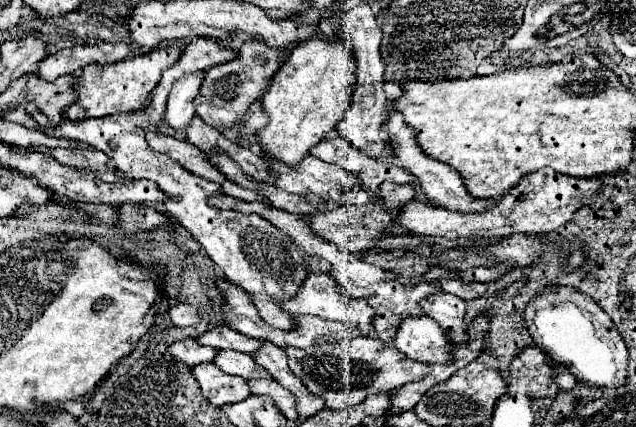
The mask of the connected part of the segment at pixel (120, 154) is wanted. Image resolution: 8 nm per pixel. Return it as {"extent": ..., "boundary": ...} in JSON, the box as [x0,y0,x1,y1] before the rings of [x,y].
{"extent":[26,38,306,330],"boundary":[[[194,38],[178,58],[174,66],[162,72],[160,84],[152,92],[152,102],[148,104],[146,110],[136,112],[136,114],[114,114],[114,116],[100,116],[94,120],[62,120],[58,126],[52,126],[50,120],[34,106],[26,104],[26,114],[32,116],[36,122],[36,128],[48,136],[56,138],[68,138],[76,142],[84,142],[92,146],[94,150],[100,150],[108,156],[108,168],[114,170],[118,176],[124,178],[134,178],[142,180],[148,178],[156,182],[170,198],[164,202],[166,212],[172,214],[206,250],[210,260],[224,272],[226,280],[242,288],[252,304],[258,308],[258,314],[274,328],[280,330],[294,330],[296,322],[294,316],[278,306],[278,302],[286,302],[294,298],[306,280],[306,262],[304,256],[298,254],[298,248],[292,244],[292,240],[284,234],[278,232],[266,218],[258,214],[242,214],[234,210],[218,210],[208,204],[208,198],[220,188],[218,184],[198,178],[190,172],[186,172],[180,164],[174,164],[174,160],[166,160],[166,156],[160,156],[154,152],[144,136],[146,128],[154,128],[156,124],[162,122],[164,110],[166,110],[166,100],[172,88],[172,82],[186,74],[186,72],[198,72],[198,70],[208,70],[214,64],[222,64],[234,56],[232,48],[222,48],[216,40],[206,40],[206,38]]]}

